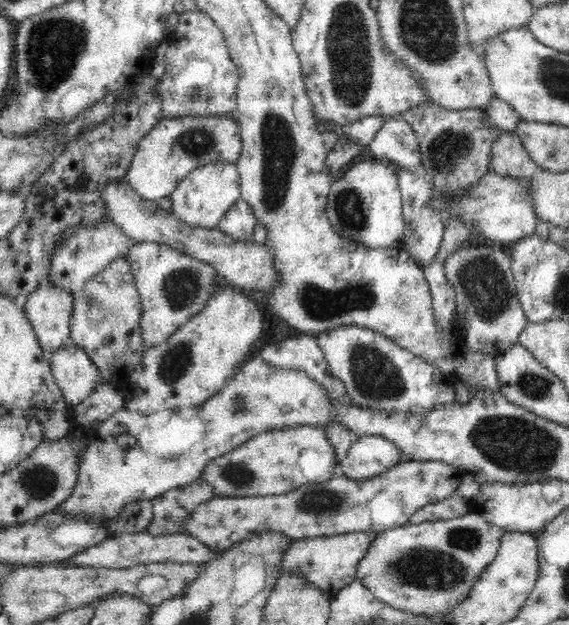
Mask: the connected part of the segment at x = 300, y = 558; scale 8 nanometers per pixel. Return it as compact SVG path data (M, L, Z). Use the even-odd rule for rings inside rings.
M354 532L329 537L308 537L301 539L292 539L290 544L284 551L284 558L279 564L279 574L286 572L295 572L296 574L303 574L305 579L315 586L320 592L327 592L328 594L338 594L347 584L357 579L357 566L365 552L370 546L371 540L375 537L376 532Z

